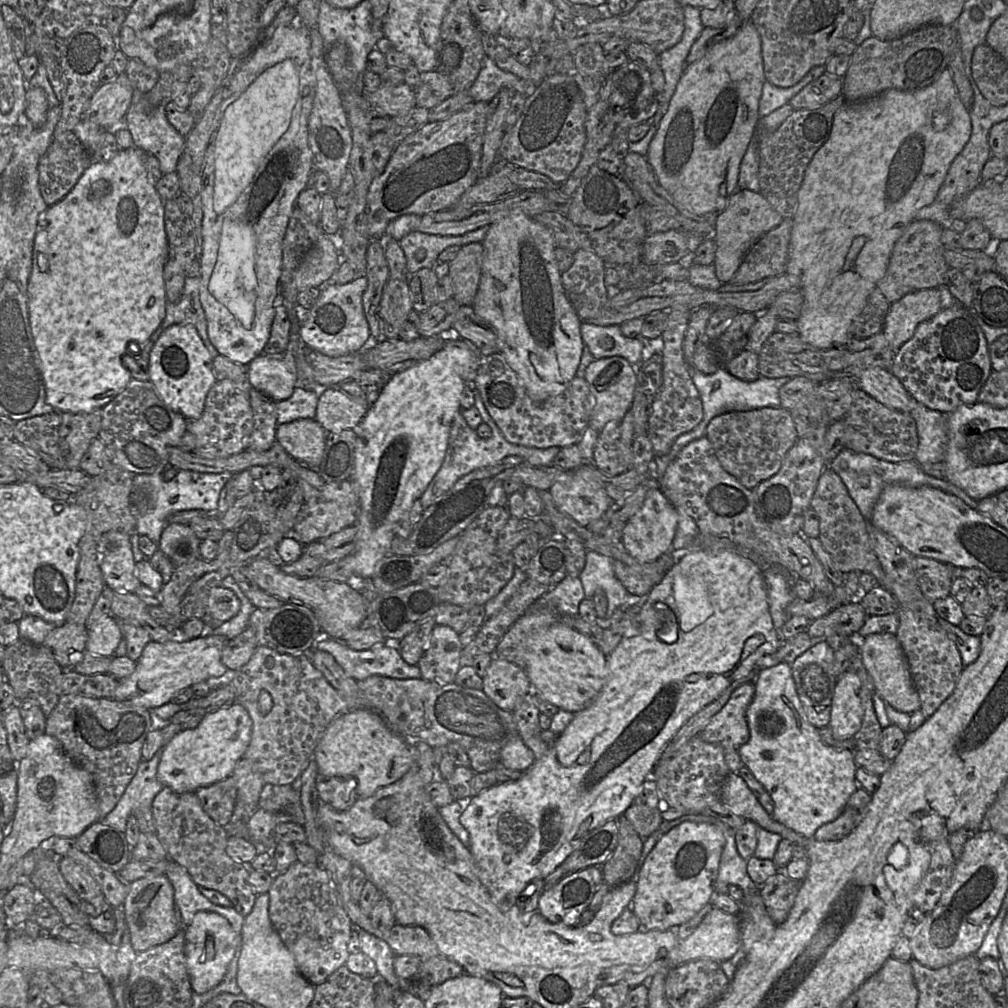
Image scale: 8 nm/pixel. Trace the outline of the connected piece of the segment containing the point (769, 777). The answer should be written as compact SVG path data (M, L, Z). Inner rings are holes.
M780 662L771 667L763 667L757 671L757 677L752 683L755 685L755 694L746 711L749 739L738 749L742 764L771 796L774 802L772 818L807 839L814 839L820 826L839 817L849 797L859 787L855 779L858 766L854 761L854 751L834 749L822 742L818 729L807 720L797 694L791 664Z

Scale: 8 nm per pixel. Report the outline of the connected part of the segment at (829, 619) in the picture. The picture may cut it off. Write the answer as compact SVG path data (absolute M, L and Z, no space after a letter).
M850 602L811 621L806 631L811 637L838 634L843 638L849 638L851 635L857 634L866 617L865 610L859 602Z

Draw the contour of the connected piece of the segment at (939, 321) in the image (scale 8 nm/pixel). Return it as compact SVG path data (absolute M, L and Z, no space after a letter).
M961 305L941 309L931 319L919 324L912 338L895 352L890 370L914 401L931 410L950 414L960 406L975 404L981 388L992 371L989 345L980 328L979 319L971 309Z

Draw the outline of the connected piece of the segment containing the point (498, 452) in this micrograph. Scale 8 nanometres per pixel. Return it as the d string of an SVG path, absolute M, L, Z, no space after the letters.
M474 390L474 399L474 406L478 409L483 422L491 428L492 435L487 439L480 438L476 431L469 427L462 416L461 411L458 411L455 414L450 429L448 448L446 450L442 465L420 497L423 509L426 509L435 503L437 499L446 493L461 477L473 470L495 465L505 457L513 455L522 457L525 462L528 462L531 465L551 466L554 458L561 449L555 446L545 449L533 448L508 442L495 421L487 412L477 390Z

